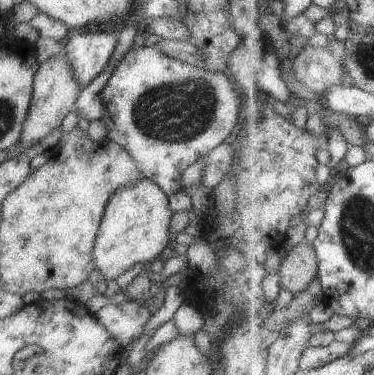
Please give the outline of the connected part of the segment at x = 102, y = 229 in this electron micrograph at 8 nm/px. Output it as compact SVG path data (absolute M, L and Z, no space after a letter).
M142 178L138 184L120 188L110 196L92 250L94 268L114 287L118 277L136 264L146 264L160 255L170 240L172 210L169 197L158 184Z

